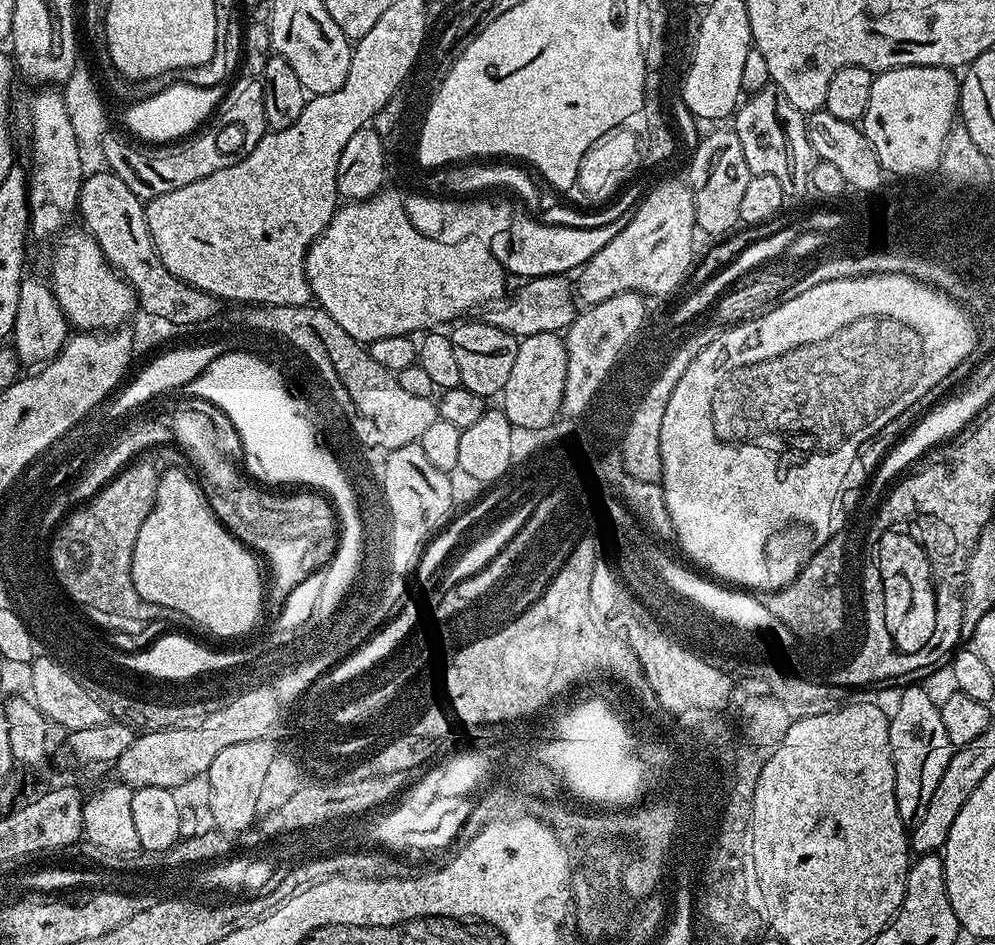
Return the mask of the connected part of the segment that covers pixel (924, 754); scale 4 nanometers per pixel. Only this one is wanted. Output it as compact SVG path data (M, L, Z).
M908 686L896 704L896 713L893 711L888 721L898 814L906 826L917 824L922 814L926 814L926 806L930 806L930 798L938 787L938 778L942 778L954 751L950 738L946 738L946 726L942 726L937 701L932 701L920 688Z

